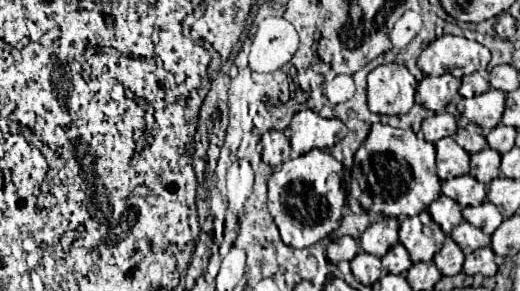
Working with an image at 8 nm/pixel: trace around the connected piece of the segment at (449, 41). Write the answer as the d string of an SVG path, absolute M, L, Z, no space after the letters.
M444 35L434 39L420 55L418 69L426 75L444 75L452 69L462 69L464 75L474 71L486 71L490 63L490 51L478 41L466 37Z

